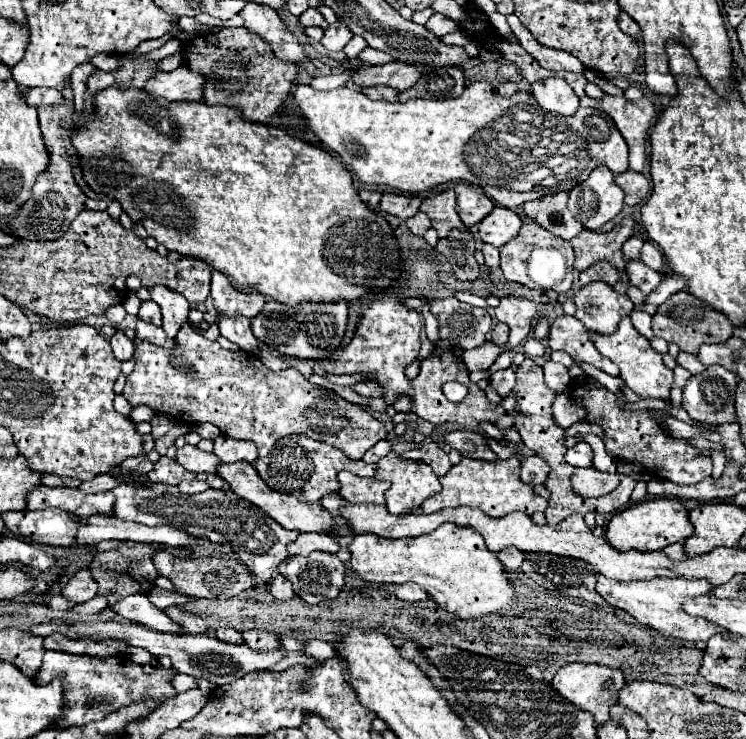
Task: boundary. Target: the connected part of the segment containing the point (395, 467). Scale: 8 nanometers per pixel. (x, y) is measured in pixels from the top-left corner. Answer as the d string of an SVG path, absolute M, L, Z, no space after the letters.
M395 451L379 459L375 479L391 483L391 489L385 493L391 515L409 513L421 507L427 497L441 491L441 483L427 463L399 459Z

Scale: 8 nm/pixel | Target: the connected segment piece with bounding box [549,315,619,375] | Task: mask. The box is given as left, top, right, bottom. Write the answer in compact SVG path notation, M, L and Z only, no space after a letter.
M561 315L553 321L551 331L549 331L549 347L553 351L563 349L573 357L573 361L591 363L597 369L605 371L607 375L619 375L617 365L611 363L607 357L603 357L597 351L587 327L583 323L579 323L577 317Z

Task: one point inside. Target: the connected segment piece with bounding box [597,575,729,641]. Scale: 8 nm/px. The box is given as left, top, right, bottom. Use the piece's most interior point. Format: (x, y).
(658, 603)

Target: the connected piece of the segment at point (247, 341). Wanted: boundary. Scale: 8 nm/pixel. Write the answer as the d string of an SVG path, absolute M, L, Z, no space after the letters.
M219 319L217 325L221 335L227 337L231 343L239 345L247 353L259 353L259 341L251 331L251 319Z

